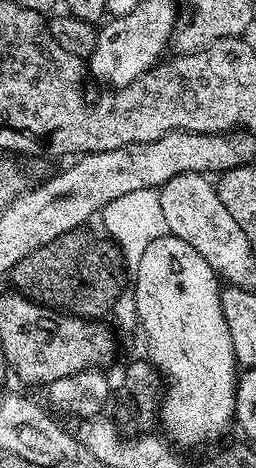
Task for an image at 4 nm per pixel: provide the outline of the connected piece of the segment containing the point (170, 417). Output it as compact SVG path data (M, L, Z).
M172 235L155 239L155 243L151 243L147 251L143 251L143 259L139 259L135 273L137 282L131 290L135 317L139 325L141 321L145 341L149 344L148 360L156 365L163 378L160 428L165 428L164 436L177 447L217 441L228 431L229 421L231 425L234 420L239 380L239 366L231 343L231 331L227 331L227 319L223 319L222 282L207 259L203 259L203 255L199 255L199 251L191 247L191 243L183 243L183 239Z

